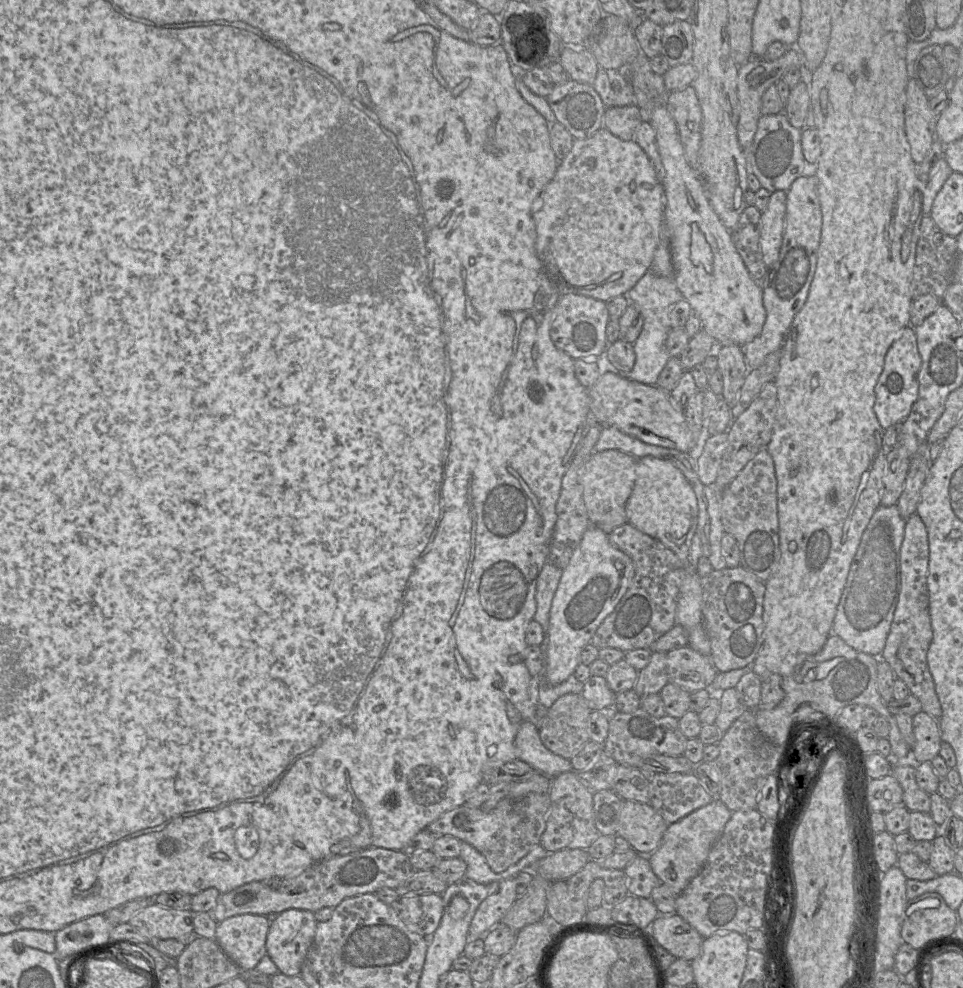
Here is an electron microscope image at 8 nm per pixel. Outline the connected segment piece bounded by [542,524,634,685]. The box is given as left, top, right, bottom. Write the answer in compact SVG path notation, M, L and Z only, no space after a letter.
M589 525L563 570L552 600L549 625L543 647L543 679L549 685L560 684L580 664L580 654L604 619L613 612L627 592L634 576L631 558L614 546L609 535Z

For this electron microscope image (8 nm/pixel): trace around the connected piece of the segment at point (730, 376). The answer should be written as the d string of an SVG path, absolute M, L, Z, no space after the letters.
M736 344L717 346L711 356L717 358L717 370L722 375L721 395L729 405L734 405L749 371L742 348Z

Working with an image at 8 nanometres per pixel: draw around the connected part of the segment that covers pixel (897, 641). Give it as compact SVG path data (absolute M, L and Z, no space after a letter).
M915 513L905 522L904 539L900 550L900 596L886 644L879 659L886 661L895 676L907 685L910 693L920 701L922 711L939 721L942 708L927 662L927 653L932 640L928 590L929 560L930 549L926 525Z

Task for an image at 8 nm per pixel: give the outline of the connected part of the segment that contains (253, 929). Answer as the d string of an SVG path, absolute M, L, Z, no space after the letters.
M255 914L229 917L218 923L214 939L241 970L255 969L267 954L270 920L268 916Z

